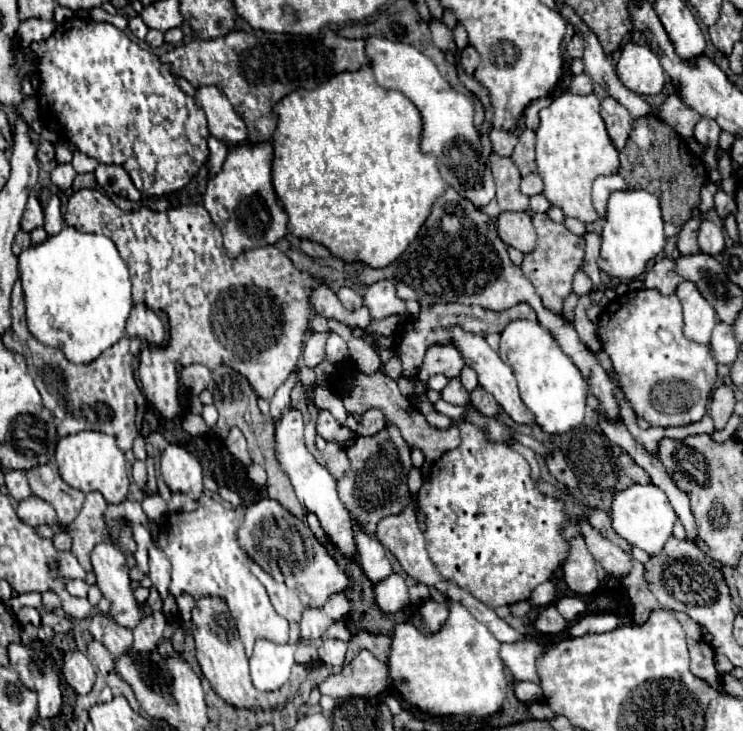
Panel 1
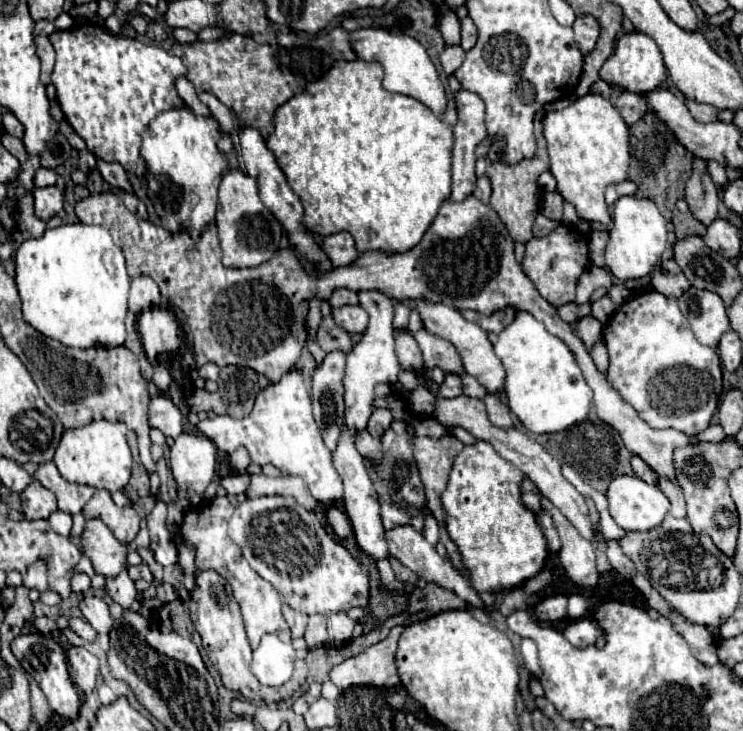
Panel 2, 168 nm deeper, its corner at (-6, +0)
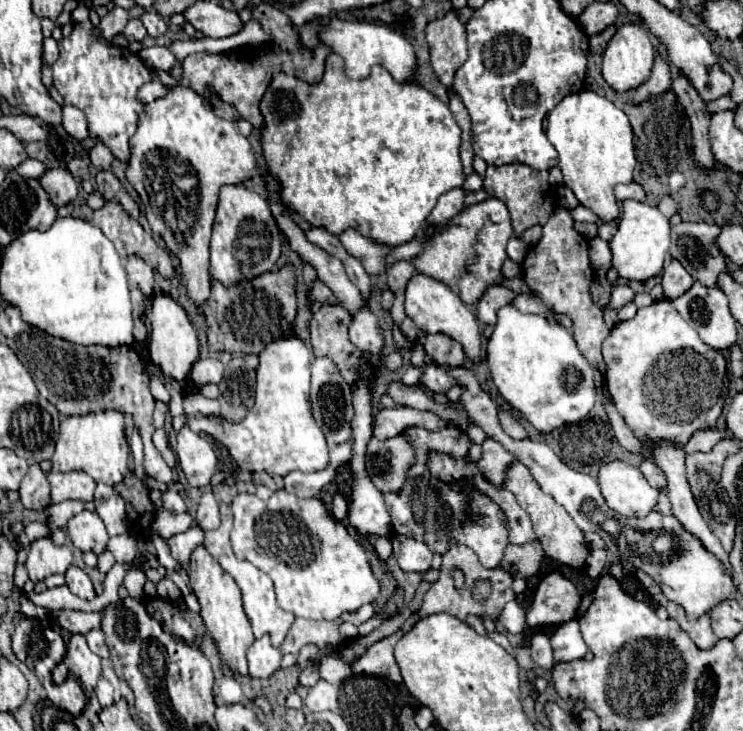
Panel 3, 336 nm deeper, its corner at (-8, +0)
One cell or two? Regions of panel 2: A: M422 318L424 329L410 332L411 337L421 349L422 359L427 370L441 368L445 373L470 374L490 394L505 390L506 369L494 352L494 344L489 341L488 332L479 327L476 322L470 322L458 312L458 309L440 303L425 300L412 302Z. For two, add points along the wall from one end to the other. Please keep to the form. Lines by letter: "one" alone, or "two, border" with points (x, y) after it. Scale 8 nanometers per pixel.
A: two, border (423, 329), (449, 340), (458, 353), (464, 372)

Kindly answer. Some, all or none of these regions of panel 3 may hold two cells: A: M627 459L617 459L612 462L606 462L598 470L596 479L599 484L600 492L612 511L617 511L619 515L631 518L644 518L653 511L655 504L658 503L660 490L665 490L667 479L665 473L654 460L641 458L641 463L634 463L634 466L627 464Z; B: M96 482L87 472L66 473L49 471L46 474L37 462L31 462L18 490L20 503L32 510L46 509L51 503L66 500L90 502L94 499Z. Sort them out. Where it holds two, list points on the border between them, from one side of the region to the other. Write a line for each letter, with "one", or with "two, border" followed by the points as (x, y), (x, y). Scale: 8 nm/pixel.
A: two, border (637, 464), (642, 475), (659, 490)
B: two, border (47, 474), (50, 500), (52, 502)

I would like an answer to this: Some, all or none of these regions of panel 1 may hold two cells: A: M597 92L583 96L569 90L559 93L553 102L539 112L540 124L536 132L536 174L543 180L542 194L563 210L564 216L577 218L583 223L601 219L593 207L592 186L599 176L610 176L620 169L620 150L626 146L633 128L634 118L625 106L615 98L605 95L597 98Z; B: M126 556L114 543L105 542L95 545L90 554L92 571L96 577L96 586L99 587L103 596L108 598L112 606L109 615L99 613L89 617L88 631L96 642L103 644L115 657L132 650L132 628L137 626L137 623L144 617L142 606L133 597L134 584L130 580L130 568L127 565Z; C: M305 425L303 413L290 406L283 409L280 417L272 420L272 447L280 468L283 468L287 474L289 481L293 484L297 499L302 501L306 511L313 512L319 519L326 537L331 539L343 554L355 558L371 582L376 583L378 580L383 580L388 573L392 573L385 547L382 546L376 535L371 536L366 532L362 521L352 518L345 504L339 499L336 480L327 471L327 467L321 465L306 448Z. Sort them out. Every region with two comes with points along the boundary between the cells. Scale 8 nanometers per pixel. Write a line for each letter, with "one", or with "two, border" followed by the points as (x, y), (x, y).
A: two, border (601, 98), (599, 101), (600, 116), (608, 136), (619, 151)
B: two, border (109, 614), (119, 624), (131, 629)
C: two, border (353, 518), (351, 520), (351, 532), (355, 542), (355, 557)

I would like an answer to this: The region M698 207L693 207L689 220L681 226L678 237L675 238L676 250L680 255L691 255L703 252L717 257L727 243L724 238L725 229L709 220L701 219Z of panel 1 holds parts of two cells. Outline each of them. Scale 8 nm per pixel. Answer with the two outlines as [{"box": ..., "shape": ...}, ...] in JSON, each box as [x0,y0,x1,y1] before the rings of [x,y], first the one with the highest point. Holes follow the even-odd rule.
[{"box":[675,207,702,255],"shape":[[[693,207],[689,220],[681,226],[678,237],[675,238],[676,250],[680,255],[691,255],[700,252],[698,246],[698,233],[702,224],[701,212],[698,207]]]},{"box":[698,220,727,257],"shape":[[[702,220],[698,233],[698,246],[701,252],[709,256],[717,257],[727,243],[724,238],[725,229],[709,220]]]}]

